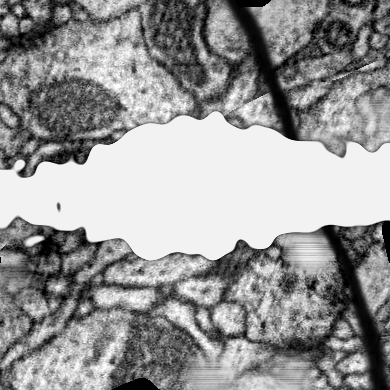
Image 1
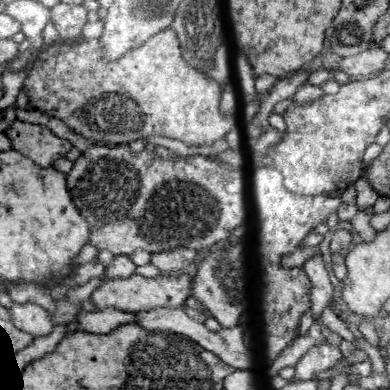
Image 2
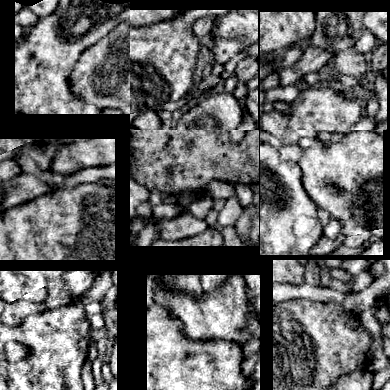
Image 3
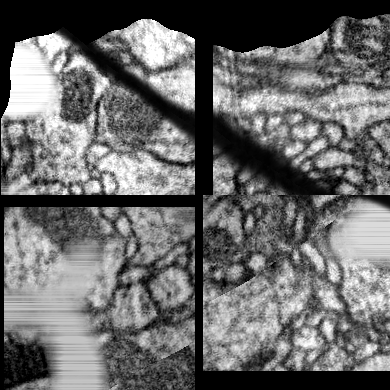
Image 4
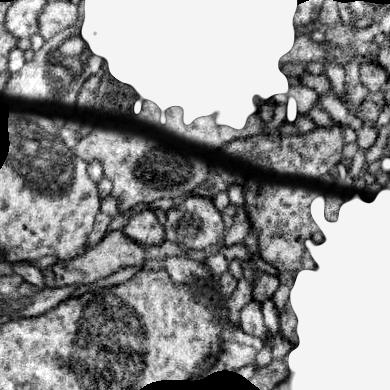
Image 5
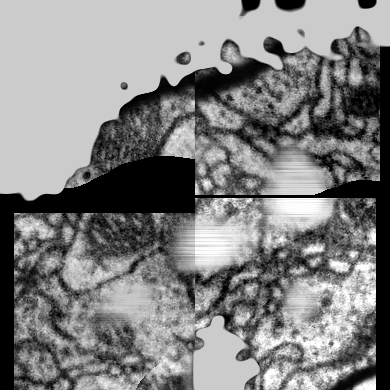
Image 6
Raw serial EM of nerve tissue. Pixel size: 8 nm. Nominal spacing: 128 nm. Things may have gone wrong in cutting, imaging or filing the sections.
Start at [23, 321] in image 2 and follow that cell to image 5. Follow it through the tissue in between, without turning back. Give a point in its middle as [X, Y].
[6, 285]

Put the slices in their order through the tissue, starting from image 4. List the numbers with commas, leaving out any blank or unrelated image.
4, 5, 3, 6, 2, 1

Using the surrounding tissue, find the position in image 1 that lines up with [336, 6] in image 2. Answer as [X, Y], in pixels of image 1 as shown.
[321, 2]

